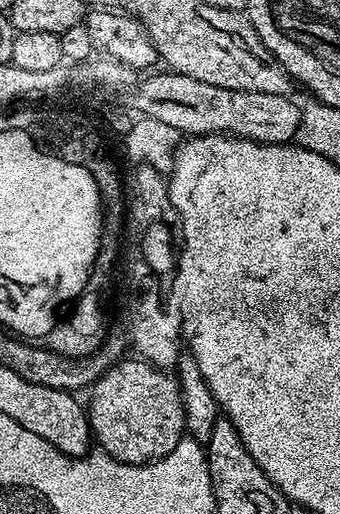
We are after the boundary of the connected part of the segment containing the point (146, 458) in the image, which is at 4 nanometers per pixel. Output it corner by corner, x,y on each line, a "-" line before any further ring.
121,359
105,369
102,376
91,385
87,394
88,401
86,400
88,425
92,428
95,444
103,452
127,465
147,465
148,462
160,460
170,451
174,451
174,447
184,439
184,403
181,399
179,380
171,372
157,369
155,365
139,359
128,360

